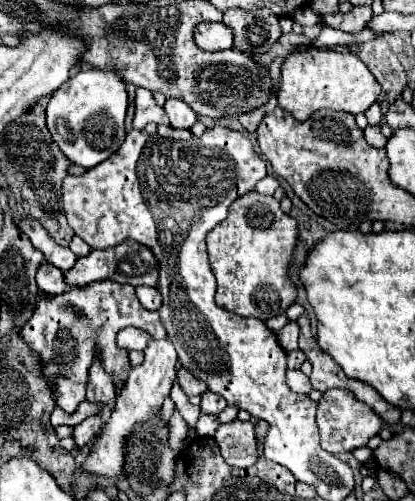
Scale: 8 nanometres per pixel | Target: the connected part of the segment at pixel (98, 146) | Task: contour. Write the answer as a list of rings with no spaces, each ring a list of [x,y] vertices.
[[[96,68],[84,70],[70,78],[58,92],[52,94],[46,108],[46,124],[72,164],[82,168],[94,168],[96,164],[110,158],[124,142],[124,116],[128,108],[126,86],[114,72],[100,72]]]

